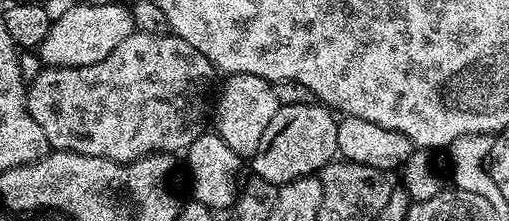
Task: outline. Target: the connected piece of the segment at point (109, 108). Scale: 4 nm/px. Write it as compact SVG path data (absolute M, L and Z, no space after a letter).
M135 31L105 61L80 67L44 66L40 75L26 88L27 108L41 125L48 148L56 151L72 151L78 155L111 159L115 163L134 163L148 155L162 156L163 151L186 152L197 137L208 130L207 114L213 111L211 82L217 76L217 68L205 53L197 53L189 41L166 33L150 35Z

